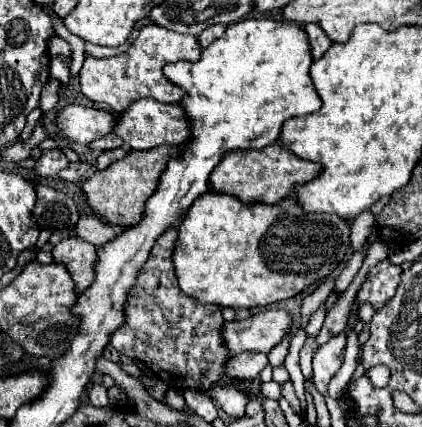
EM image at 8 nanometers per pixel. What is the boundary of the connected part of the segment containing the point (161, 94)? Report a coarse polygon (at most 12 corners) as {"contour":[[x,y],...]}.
{"contour":[[147,24],[125,54],[85,58],[81,92],[117,114],[131,102],[175,104],[163,76],[197,62],[195,36]]}

